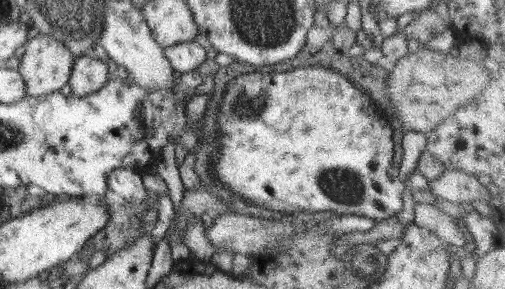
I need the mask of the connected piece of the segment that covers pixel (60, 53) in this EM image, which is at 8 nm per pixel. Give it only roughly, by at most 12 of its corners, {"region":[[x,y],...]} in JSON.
{"region":[[62,40],[25,42],[18,72],[26,96],[69,83],[76,58]]}

